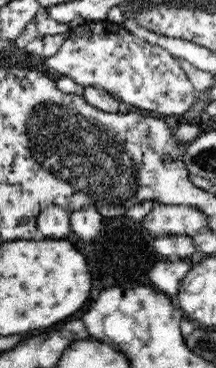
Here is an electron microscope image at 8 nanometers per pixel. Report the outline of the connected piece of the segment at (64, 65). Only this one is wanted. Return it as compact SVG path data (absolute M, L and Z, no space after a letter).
M86 21L69 33L59 50L47 57L48 67L71 78L78 88L105 90L132 110L159 117L182 117L192 109L198 92L174 56L162 47L137 38L122 24Z

